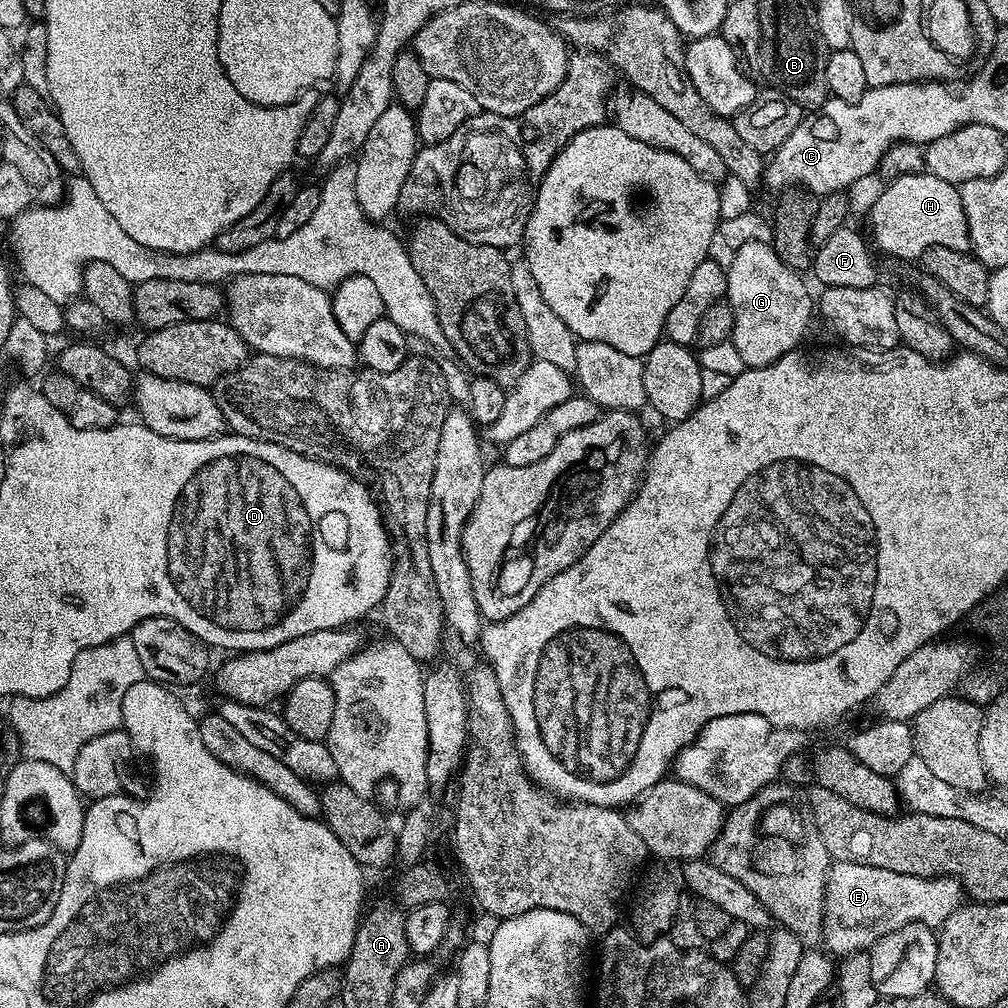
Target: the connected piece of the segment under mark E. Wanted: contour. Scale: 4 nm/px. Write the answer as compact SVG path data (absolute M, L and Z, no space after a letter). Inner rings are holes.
M835 861L829 867L824 895L823 947L843 958L849 952L871 949L880 936L907 924L924 924L936 930L965 903L966 893L953 876L914 877L878 866Z

